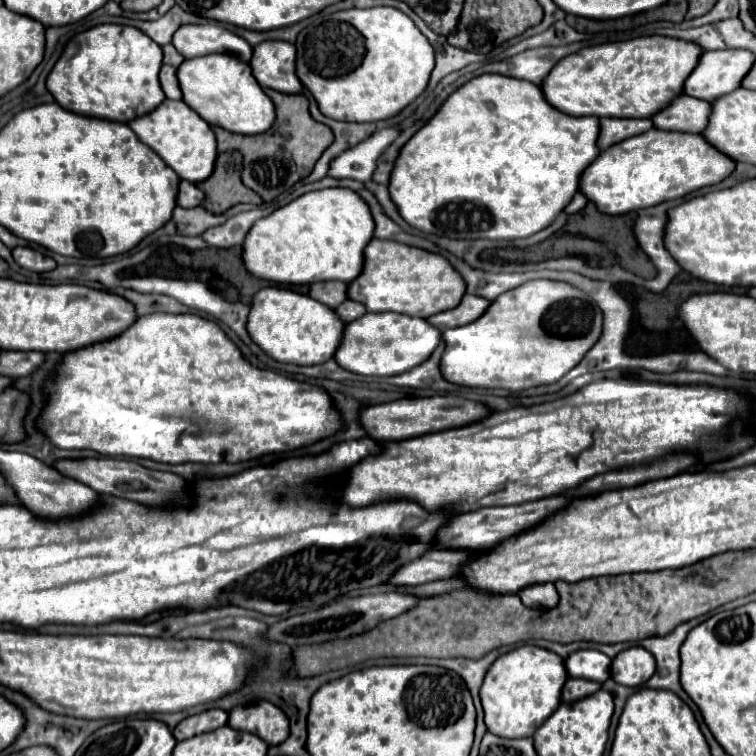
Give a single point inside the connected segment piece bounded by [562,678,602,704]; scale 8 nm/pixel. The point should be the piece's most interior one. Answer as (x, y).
(573, 690)

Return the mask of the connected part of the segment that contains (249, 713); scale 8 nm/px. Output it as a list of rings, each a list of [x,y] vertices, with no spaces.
[[[262,700],[250,706],[236,706],[230,712],[228,726],[260,736],[266,744],[276,746],[288,738],[288,718],[280,708]]]

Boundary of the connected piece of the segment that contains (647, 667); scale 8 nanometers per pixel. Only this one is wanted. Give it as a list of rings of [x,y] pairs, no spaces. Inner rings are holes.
[[[632,646],[628,650],[622,650],[610,666],[610,676],[614,682],[622,686],[642,686],[648,676],[656,670],[656,662],[650,656],[648,650],[640,646]]]

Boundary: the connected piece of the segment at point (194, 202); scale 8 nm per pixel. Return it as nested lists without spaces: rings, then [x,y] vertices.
[[[186,180],[180,182],[180,192],[178,192],[178,206],[182,208],[196,208],[204,202],[204,192]]]

